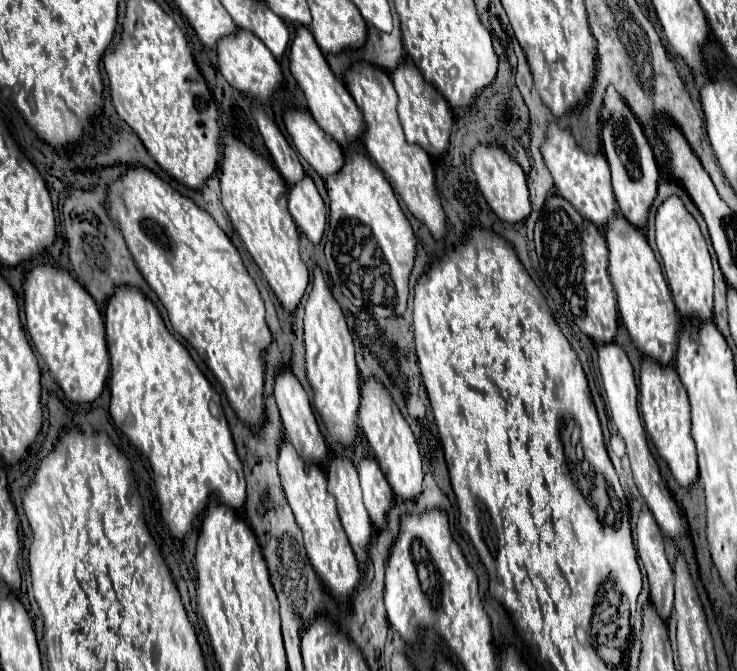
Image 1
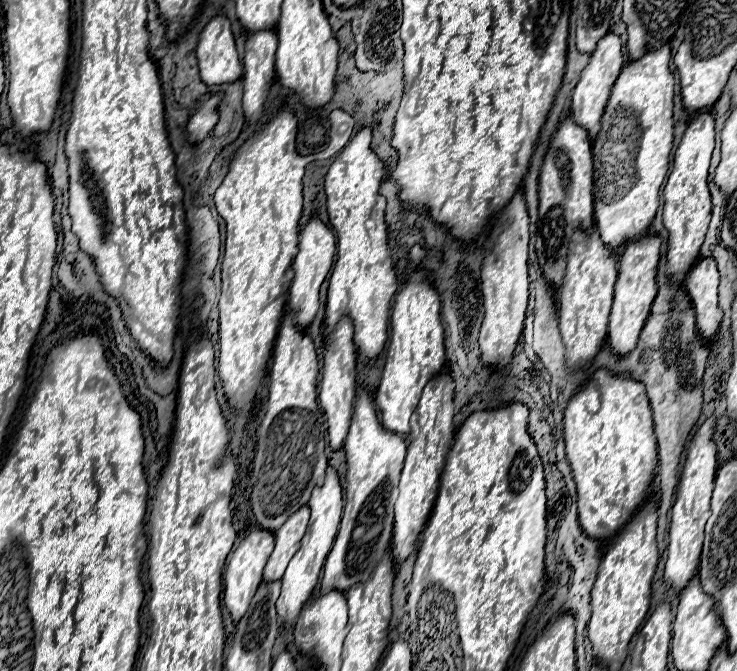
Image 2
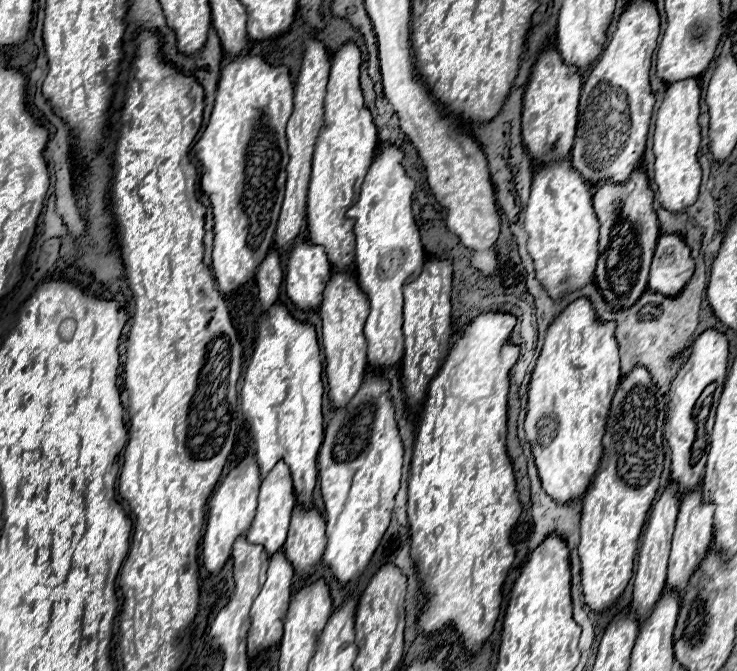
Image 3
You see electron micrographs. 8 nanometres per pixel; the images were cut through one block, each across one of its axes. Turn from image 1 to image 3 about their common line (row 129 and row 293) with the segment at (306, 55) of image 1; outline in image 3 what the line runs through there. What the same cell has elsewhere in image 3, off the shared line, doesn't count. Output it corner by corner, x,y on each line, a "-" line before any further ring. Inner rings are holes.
332,272
330,280
322,292
322,304
318,310
322,318
322,348
326,356
326,378
328,394
334,408
340,408
352,400
358,392
360,382
366,370
366,338
364,338
364,320
368,318
368,298
360,292
356,278
348,272
-
348,280
348,290
346,290

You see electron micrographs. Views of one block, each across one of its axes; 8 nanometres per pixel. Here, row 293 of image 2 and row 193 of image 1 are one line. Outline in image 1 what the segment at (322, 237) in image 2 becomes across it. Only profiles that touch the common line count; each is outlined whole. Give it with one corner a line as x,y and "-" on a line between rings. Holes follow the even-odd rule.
304,176
304,180
290,186
288,210
300,232
318,244
326,228
326,206
310,176

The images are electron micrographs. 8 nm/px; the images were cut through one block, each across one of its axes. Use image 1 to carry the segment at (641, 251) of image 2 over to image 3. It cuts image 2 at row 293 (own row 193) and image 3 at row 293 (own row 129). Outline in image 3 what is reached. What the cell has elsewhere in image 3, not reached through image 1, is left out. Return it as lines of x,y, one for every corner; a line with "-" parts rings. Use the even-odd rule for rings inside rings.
634,170
630,180
622,184
602,180
594,186
592,204
600,220
596,286
602,290
604,300
616,310
630,308
644,294
648,284
650,262
660,236
660,224
652,200
654,192
648,188
648,178
642,170

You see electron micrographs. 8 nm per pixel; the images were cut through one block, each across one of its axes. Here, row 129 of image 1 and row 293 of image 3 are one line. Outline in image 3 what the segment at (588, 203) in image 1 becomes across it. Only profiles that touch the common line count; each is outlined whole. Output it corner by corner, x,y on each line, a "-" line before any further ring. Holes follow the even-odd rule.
570,158
536,168
526,204
524,230
528,232
528,252
534,258
536,278
552,298
578,290
594,280
598,220
592,208
592,188
572,168

